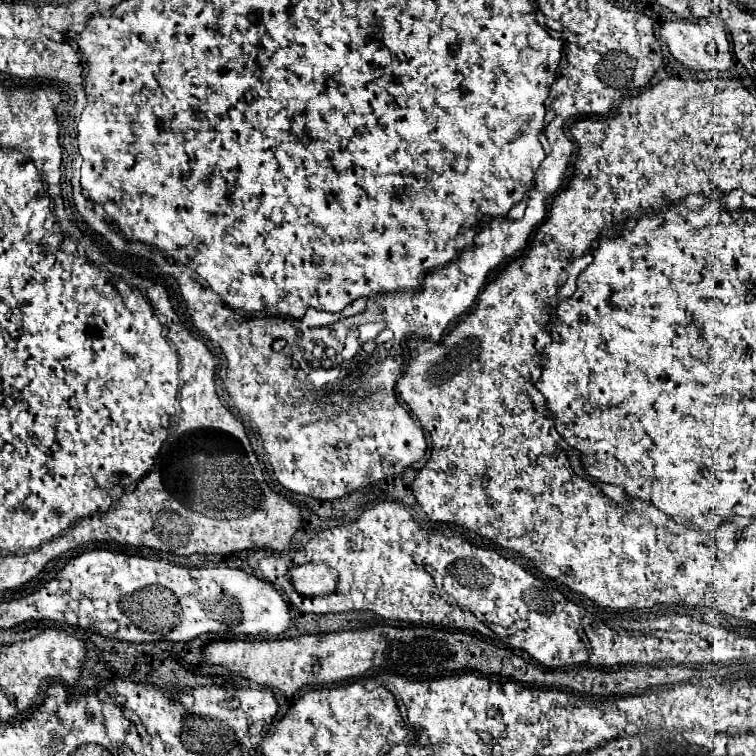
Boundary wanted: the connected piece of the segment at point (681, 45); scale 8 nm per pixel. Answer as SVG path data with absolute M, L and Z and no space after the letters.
M669 21L661 29L663 39L667 41L667 47L671 55L685 67L695 71L727 71L731 67L733 57L731 45L727 41L725 25L721 23L693 23L693 21Z

